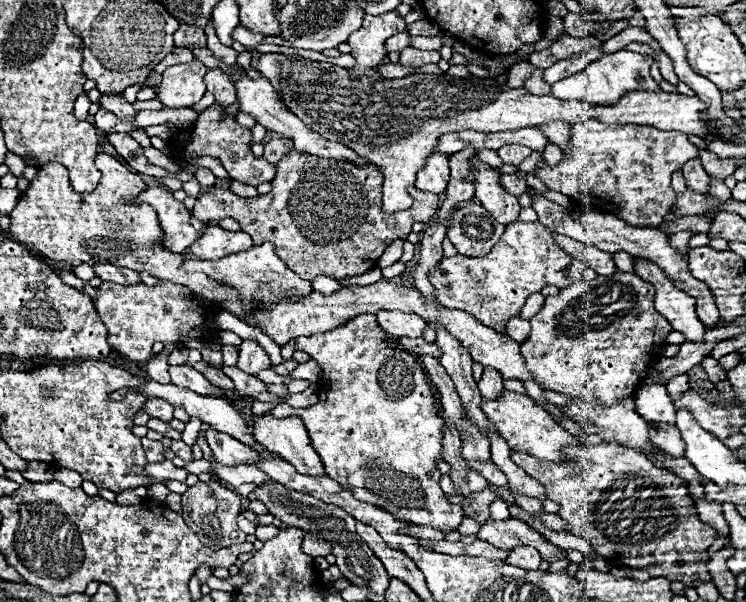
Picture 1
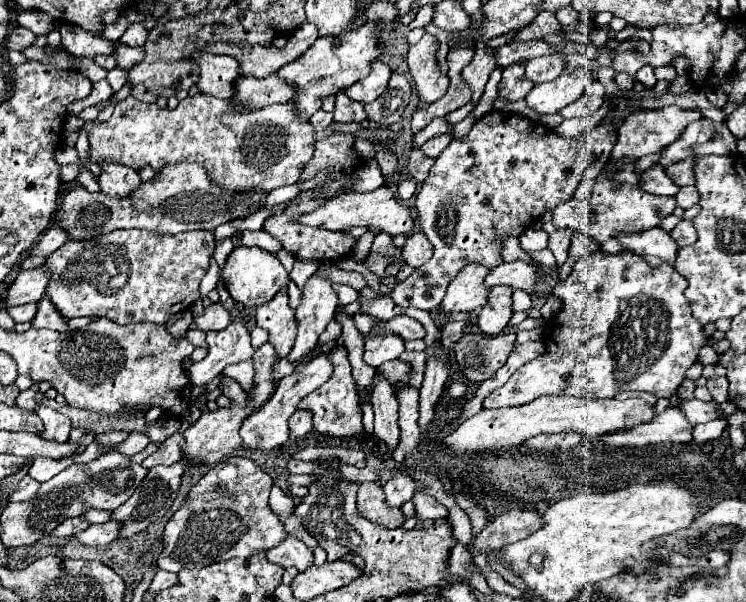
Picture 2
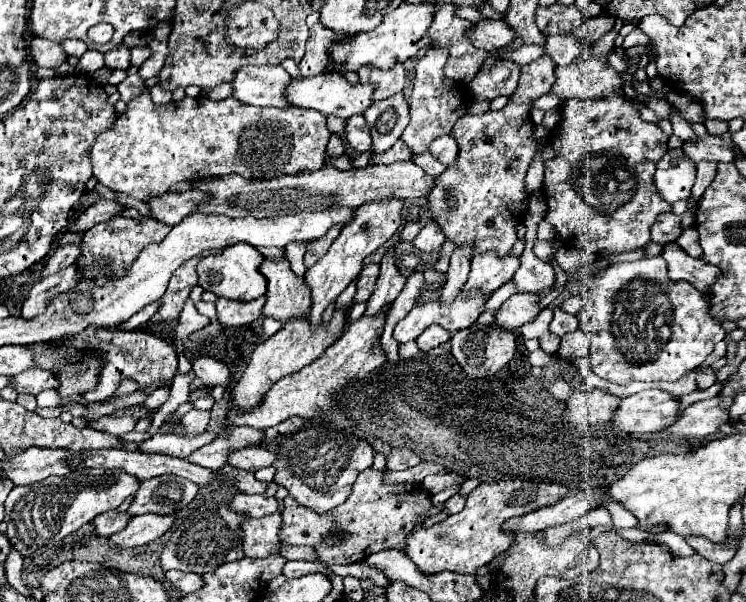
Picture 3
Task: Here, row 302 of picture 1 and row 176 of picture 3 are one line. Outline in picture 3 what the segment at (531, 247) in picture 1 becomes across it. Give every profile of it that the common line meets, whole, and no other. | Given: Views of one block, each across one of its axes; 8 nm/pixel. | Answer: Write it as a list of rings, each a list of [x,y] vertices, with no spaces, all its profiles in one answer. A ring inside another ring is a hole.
[[[548,56],[522,66],[518,88],[502,110],[484,112],[480,116],[466,114],[456,122],[452,136],[460,148],[458,162],[438,176],[434,190],[428,194],[432,218],[456,246],[474,242],[474,254],[480,254],[482,250],[508,254],[518,240],[516,224],[522,222],[528,212],[524,176],[538,150],[538,144],[532,138],[534,124],[528,114],[532,102],[548,94],[556,82],[554,68],[556,66]]]

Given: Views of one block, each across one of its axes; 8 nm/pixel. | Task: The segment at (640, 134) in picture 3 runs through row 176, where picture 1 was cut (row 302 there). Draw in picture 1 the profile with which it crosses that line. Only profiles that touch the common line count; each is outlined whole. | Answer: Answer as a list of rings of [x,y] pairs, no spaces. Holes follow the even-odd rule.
[[[622,270],[610,278],[598,276],[588,282],[588,288],[582,288],[582,282],[574,282],[574,286],[562,288],[558,296],[548,296],[542,310],[530,320],[530,326],[532,332],[526,342],[520,344],[520,354],[526,358],[534,380],[540,382],[544,390],[578,398],[594,396],[606,406],[634,394],[650,368],[648,364],[654,360],[654,348],[672,332],[670,322],[654,310],[654,288],[648,282],[634,282],[634,274]]]

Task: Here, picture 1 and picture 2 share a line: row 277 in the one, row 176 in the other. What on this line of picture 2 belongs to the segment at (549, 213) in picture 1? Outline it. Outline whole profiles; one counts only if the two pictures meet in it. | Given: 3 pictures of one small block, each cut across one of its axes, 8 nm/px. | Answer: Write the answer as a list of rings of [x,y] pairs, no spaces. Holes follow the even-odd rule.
[[[688,158],[688,160],[682,160],[682,162],[676,162],[672,166],[666,168],[666,176],[676,182],[678,186],[686,186],[686,184],[694,184],[694,160]]]

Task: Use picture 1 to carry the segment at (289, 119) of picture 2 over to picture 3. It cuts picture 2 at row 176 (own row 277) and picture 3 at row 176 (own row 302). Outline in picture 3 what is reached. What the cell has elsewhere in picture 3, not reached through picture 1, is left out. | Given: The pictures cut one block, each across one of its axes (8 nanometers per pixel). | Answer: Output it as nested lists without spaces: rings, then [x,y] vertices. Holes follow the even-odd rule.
[[[144,90],[142,96],[138,96],[136,100],[132,100],[126,108],[124,114],[118,116],[118,122],[114,122],[114,130],[108,130],[106,134],[100,134],[98,136],[98,142],[92,146],[92,152],[90,152],[90,158],[92,158],[92,164],[94,164],[94,176],[110,190],[116,190],[116,192],[122,192],[126,196],[132,196],[136,200],[142,200],[142,202],[148,202],[150,198],[156,198],[160,194],[166,194],[170,190],[172,184],[176,182],[182,182],[182,180],[188,180],[188,182],[196,182],[200,180],[202,176],[222,176],[222,174],[242,174],[242,176],[260,176],[260,178],[272,178],[272,176],[278,176],[278,174],[298,174],[298,170],[318,170],[318,166],[324,166],[324,158],[326,158],[326,144],[328,144],[328,138],[330,138],[330,130],[326,128],[326,116],[316,112],[316,110],[306,110],[306,108],[298,108],[298,106],[290,106],[290,108],[258,108],[258,106],[250,106],[250,104],[244,104],[236,98],[226,98],[226,100],[210,100],[208,96],[198,96],[198,98],[182,98],[182,100],[172,100],[164,106],[156,106],[154,102],[150,102],[150,92]]]

